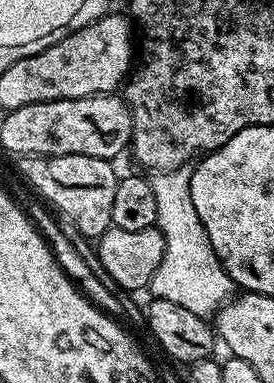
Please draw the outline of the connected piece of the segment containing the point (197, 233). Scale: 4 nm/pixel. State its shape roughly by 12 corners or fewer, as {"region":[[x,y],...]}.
{"region":[[185,166],[149,177],[164,258],[148,292],[210,318],[236,285]]}

